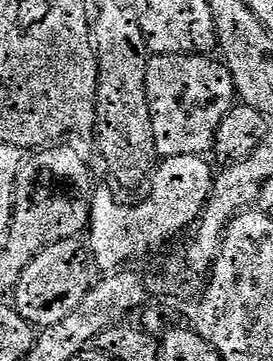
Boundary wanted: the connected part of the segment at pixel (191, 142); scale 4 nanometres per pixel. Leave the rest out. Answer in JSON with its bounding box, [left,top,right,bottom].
[146,50,237,154]

